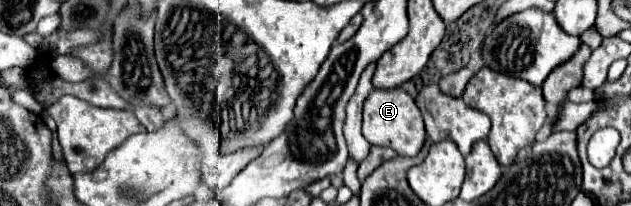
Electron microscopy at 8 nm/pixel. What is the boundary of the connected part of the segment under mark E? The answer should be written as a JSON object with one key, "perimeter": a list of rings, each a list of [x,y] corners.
{"perimeter":[[[402,88],[392,90],[372,90],[372,94],[364,102],[364,118],[362,118],[362,134],[374,146],[388,146],[396,150],[400,156],[416,156],[426,140],[422,114]]]}

